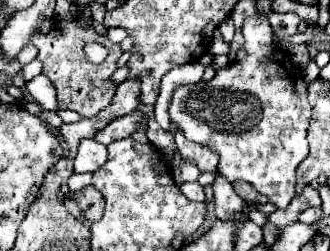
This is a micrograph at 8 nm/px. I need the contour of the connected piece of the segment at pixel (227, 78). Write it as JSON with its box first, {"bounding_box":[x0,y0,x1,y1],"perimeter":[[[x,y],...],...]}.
{"bounding_box":[169,16,311,208],"perimeter":[[[259,16],[247,18],[243,22],[243,38],[245,38],[247,58],[229,64],[223,70],[217,70],[217,74],[209,82],[201,80],[197,84],[177,88],[173,94],[173,102],[169,106],[169,116],[171,122],[175,122],[177,128],[183,130],[189,140],[207,144],[219,154],[217,170],[229,182],[235,180],[249,182],[255,186],[257,192],[265,194],[269,202],[273,202],[277,208],[285,208],[295,196],[295,168],[309,154],[309,146],[305,140],[309,118],[311,118],[307,84],[303,82],[301,70],[297,70],[297,80],[295,80],[295,76],[289,74],[287,68],[275,58],[273,30],[267,18],[259,18]]]}

